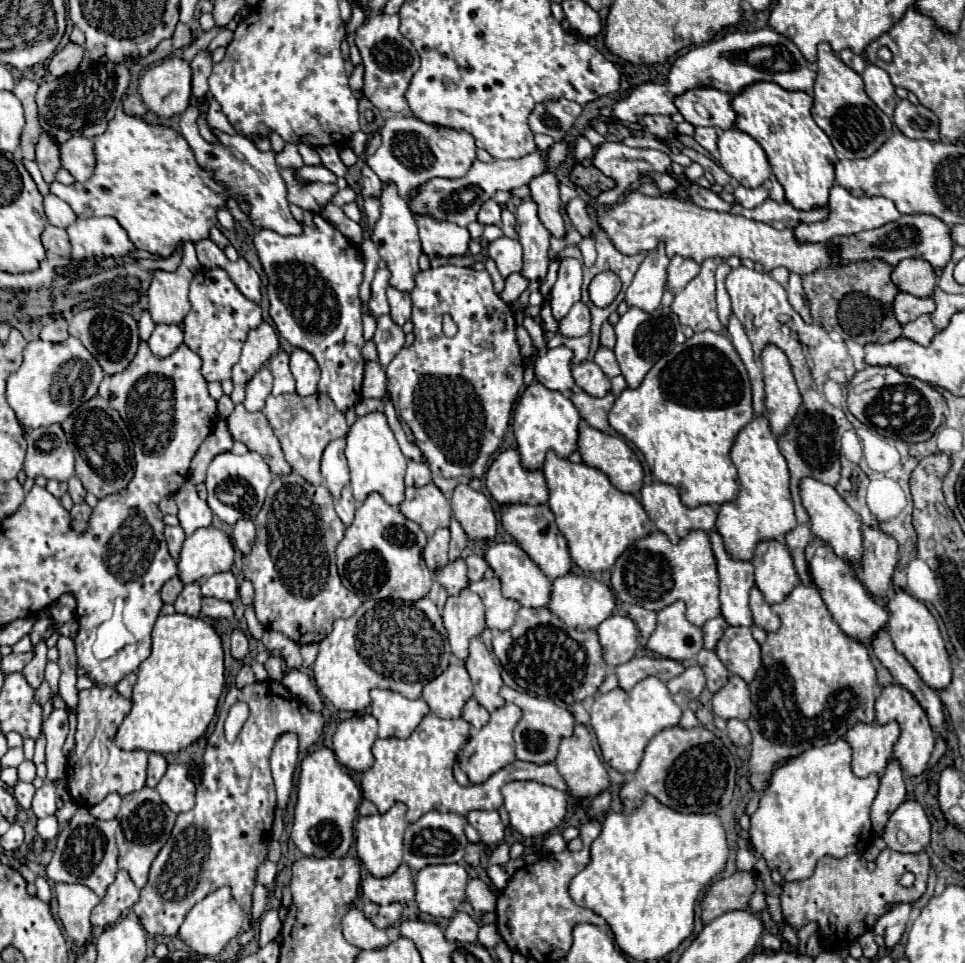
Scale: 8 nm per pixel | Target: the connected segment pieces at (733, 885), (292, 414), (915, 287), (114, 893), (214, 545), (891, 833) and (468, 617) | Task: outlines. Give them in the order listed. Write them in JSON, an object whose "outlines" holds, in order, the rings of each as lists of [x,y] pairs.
{"outlines":[[[[736,871],[726,879],[714,881],[700,903],[702,923],[708,925],[726,911],[748,909],[748,899],[754,893],[754,889],[756,883],[752,871]]],[[[288,393],[288,395],[270,395],[264,405],[264,417],[268,419],[270,427],[274,429],[274,435],[282,443],[282,451],[286,461],[290,463],[292,471],[302,475],[308,483],[320,485],[322,475],[320,475],[320,459],[322,453],[332,439],[340,439],[348,433],[348,425],[344,419],[344,413],[332,405],[332,399],[328,395],[310,395],[310,397],[300,397],[298,393]]],[[[904,259],[894,267],[892,283],[914,297],[930,297],[936,287],[936,273],[924,259]]],[[[122,869],[116,875],[116,881],[108,887],[104,899],[92,911],[92,925],[106,927],[116,923],[124,911],[128,911],[140,899],[140,891],[132,885],[132,879]]],[[[210,525],[184,539],[178,559],[178,577],[182,583],[206,581],[214,573],[228,571],[232,561],[234,549],[230,537]]],[[[906,799],[888,819],[882,833],[886,845],[902,853],[918,853],[930,843],[930,821],[916,799]]],[[[462,589],[460,595],[450,595],[442,607],[448,641],[458,659],[468,657],[468,641],[484,631],[484,605],[476,593]]]]}

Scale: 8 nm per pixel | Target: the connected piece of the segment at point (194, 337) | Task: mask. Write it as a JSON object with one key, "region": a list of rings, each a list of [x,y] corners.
{"region":[[[202,269],[190,285],[190,303],[192,309],[184,317],[182,331],[184,331],[184,343],[188,349],[198,353],[204,361],[202,375],[206,381],[224,381],[230,379],[232,367],[236,365],[242,345],[252,329],[262,323],[260,307],[252,301],[248,301],[236,285],[230,281],[224,269]]]}

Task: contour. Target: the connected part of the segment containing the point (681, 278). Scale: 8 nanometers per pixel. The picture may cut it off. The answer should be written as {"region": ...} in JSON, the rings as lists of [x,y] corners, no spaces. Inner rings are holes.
{"region":[[[672,257],[670,267],[668,267],[668,283],[666,289],[672,289],[674,293],[682,289],[688,281],[692,281],[700,273],[700,265],[696,261],[688,261],[688,257]]]}

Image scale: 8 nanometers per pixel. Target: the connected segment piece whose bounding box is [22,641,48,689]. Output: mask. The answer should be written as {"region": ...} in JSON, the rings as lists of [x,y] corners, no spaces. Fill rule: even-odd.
{"region":[[[40,641],[38,645],[36,645],[36,649],[34,649],[34,659],[24,667],[24,671],[22,671],[22,675],[26,677],[26,681],[28,681],[28,685],[32,687],[32,689],[38,689],[40,687],[40,683],[44,681],[44,667],[46,667],[46,643],[44,641]]]}

